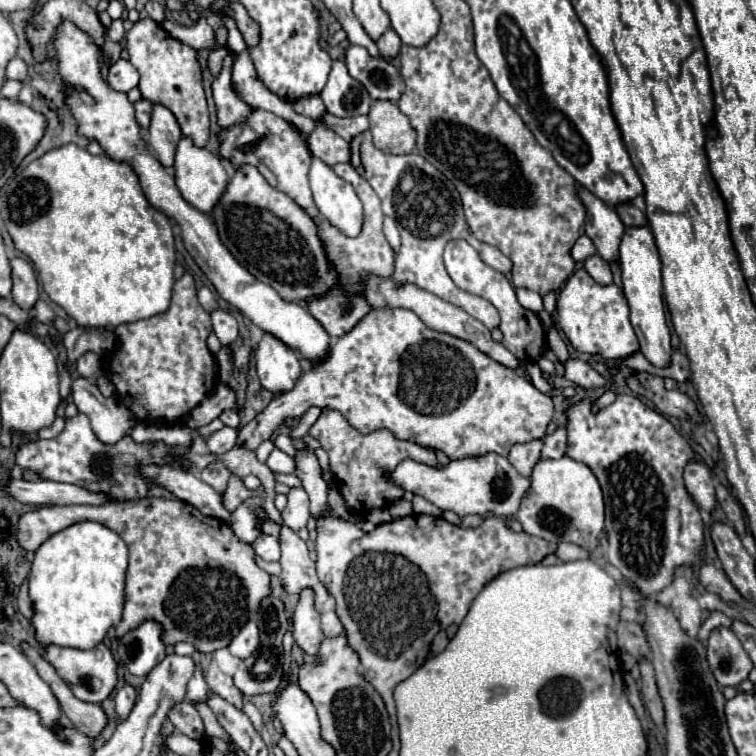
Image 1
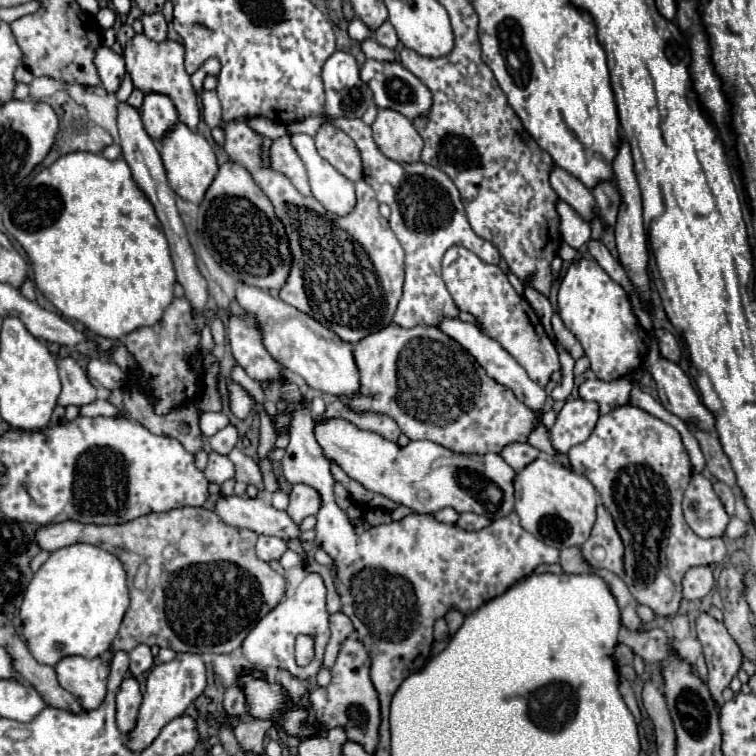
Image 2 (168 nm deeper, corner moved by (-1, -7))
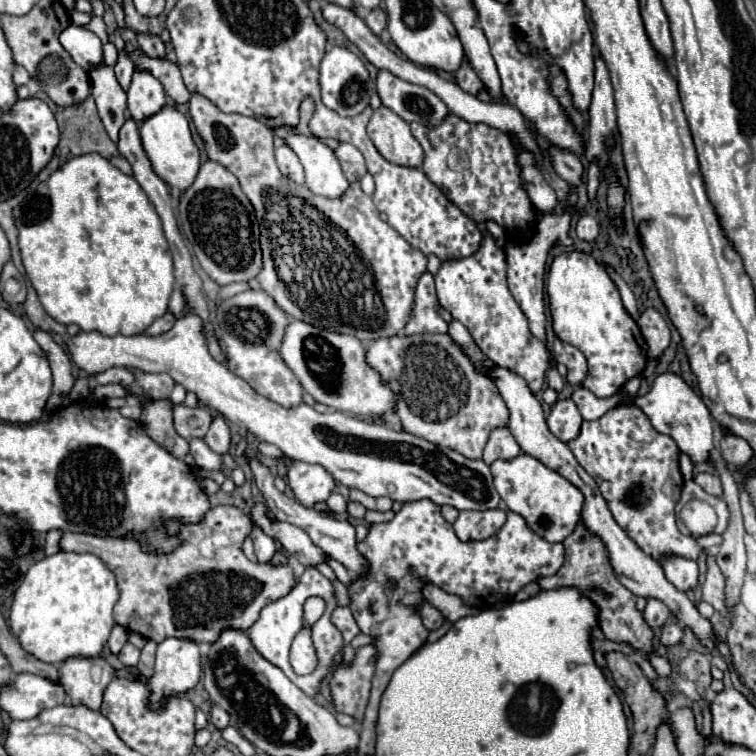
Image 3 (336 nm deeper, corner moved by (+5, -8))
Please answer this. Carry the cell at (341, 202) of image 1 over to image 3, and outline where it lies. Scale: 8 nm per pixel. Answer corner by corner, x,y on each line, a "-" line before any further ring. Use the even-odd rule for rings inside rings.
277,127
275,133
277,137
285,139
285,143
297,153
305,169
305,185
309,187
309,191
327,199
343,195
343,191
349,187
349,181
345,179
335,151
329,145
321,143
313,135
293,135
291,127

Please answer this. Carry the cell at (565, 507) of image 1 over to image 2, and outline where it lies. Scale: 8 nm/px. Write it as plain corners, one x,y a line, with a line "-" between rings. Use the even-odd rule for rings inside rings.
537,458
515,476
515,512
521,526
547,546
559,550
581,546
589,538
597,518
597,492
585,476
575,474
559,462

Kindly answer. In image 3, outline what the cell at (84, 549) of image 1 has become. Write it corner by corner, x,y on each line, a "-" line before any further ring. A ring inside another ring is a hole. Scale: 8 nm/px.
59,551
51,557
37,561
27,571
21,587
15,591
15,599
9,613
9,627
21,643
21,647
45,663
59,665
69,657
95,657
101,653
103,645
109,639
111,627
115,625
113,605
117,603
117,599
119,589
115,583
115,575
105,567
101,559
97,559
91,553
79,555

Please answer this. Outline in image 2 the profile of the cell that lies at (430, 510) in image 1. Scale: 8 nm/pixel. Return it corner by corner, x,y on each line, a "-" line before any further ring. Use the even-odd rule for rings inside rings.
445,508
445,510
439,510
439,512
433,512
433,518
437,522
443,522
443,524
453,524
459,518
459,514
453,508

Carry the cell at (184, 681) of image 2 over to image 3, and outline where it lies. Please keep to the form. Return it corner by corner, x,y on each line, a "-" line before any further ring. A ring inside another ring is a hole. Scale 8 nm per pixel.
167,637
157,645
155,675
149,679
153,709
161,707
167,695
179,695
195,687
201,677
199,645
195,641

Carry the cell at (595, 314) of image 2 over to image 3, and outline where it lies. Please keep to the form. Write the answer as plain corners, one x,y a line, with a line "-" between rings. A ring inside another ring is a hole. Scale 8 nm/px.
581,251
557,255
547,277
547,295
555,335
565,343
575,345
589,363
589,373
583,381
585,389
605,399
615,395
631,377
643,373
647,343
643,341
637,323
623,307
617,285
609,277
605,265

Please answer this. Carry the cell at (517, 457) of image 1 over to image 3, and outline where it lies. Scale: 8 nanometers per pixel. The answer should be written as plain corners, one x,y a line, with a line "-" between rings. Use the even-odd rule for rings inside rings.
499,427
491,431
491,437
485,445
485,455
483,461
491,465
495,459
513,459
521,453
521,447
517,445
515,437
507,427

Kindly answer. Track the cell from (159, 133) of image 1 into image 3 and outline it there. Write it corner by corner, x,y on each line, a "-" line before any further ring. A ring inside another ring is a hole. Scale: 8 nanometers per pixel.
135,69
131,85
127,89
127,111
129,115
141,123
143,119
155,115
167,103
163,85
149,75
147,71

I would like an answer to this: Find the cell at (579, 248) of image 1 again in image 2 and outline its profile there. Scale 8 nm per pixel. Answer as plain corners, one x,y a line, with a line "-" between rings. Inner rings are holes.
565,202
557,204
557,212
561,216
561,236
571,248
581,250
581,246
585,246
591,240
591,226
579,218
573,208

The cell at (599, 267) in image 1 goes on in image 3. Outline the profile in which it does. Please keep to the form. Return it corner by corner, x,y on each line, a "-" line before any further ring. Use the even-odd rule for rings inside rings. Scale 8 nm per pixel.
579,211
579,219
577,219
577,225
575,225
575,231
577,231
579,239
595,241
597,233
599,233
599,223
587,211

